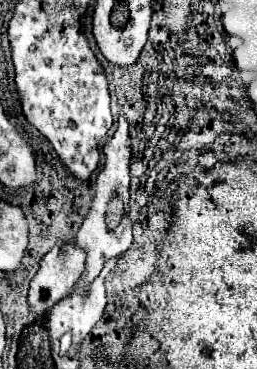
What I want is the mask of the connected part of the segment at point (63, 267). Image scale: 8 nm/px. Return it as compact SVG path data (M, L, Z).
M66 242L62 246L54 246L40 260L40 270L32 278L30 290L28 290L28 302L38 316L44 316L50 310L50 306L54 306L54 302L62 300L74 288L74 284L78 282L78 278L84 272L84 260L86 260L86 252L84 252L84 248L76 246L76 242Z

